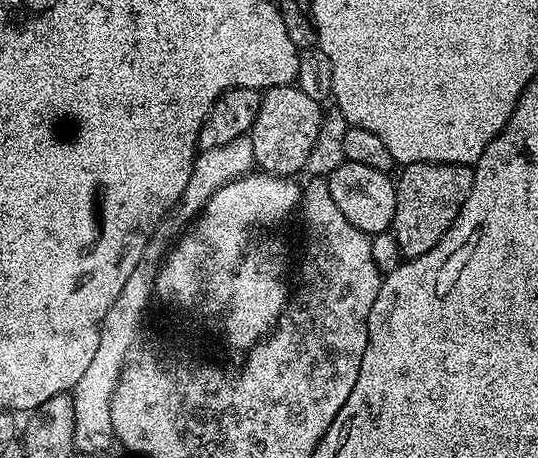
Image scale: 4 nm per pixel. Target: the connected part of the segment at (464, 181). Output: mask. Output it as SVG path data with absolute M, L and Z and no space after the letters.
M418 162L398 171L395 182L397 208L391 221L399 250L404 259L416 258L432 250L445 236L461 212L469 192L473 188L475 171L470 165L458 166L448 162Z

